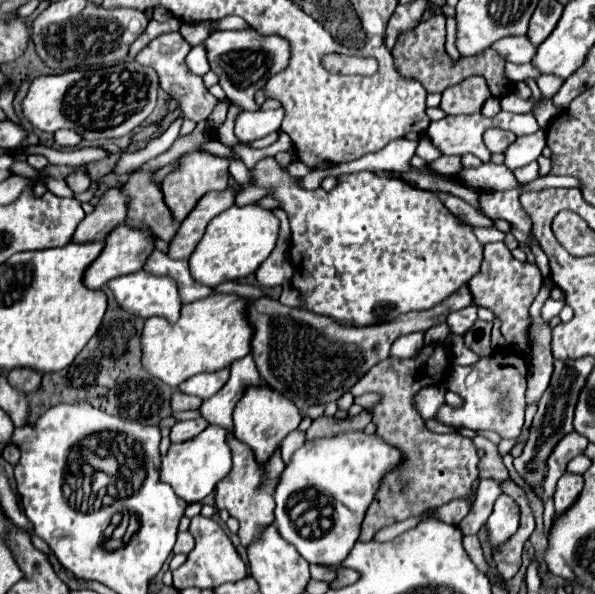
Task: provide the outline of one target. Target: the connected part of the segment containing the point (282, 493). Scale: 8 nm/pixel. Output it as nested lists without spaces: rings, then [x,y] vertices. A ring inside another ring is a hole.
[[[346,432],[344,436],[334,436],[330,440],[306,442],[300,450],[296,450],[292,462],[282,472],[282,480],[274,494],[276,528],[280,536],[290,542],[310,564],[340,566],[358,540],[360,524],[364,520],[366,508],[370,506],[370,500],[374,500],[380,478],[390,472],[400,460],[402,454],[384,440],[378,440],[376,434],[368,436],[364,432]],[[308,490],[316,490],[318,496],[324,496],[330,504],[330,512],[320,510],[318,516],[310,516],[304,510],[302,516],[292,518],[294,506],[302,500],[296,498],[296,494],[304,494]]]

